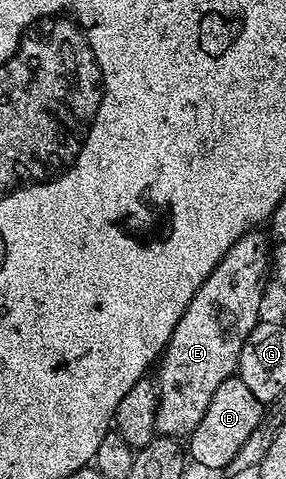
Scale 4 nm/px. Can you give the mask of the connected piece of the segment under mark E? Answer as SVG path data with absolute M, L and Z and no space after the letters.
M254 229L243 234L222 256L222 260L206 276L202 288L194 292L194 300L182 312L182 320L174 328L168 347L159 359L160 371L154 374L156 429L161 435L177 440L187 439L198 420L206 416L206 408L222 380L233 377L240 364L242 344L256 327L266 276L270 270L270 238Z

